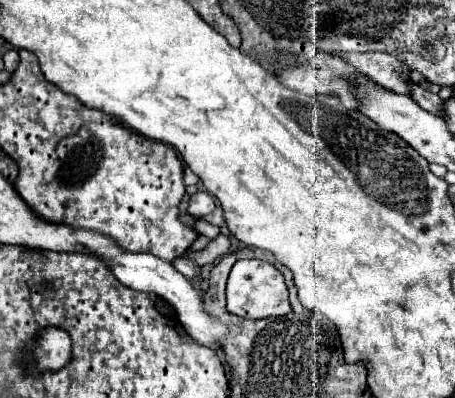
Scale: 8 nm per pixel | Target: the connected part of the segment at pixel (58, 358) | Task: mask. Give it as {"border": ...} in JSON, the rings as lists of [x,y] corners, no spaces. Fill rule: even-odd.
{"border":[[[60,328],[40,330],[40,338],[36,338],[36,346],[28,350],[28,356],[34,358],[36,370],[62,370],[72,360],[72,340]]]}

